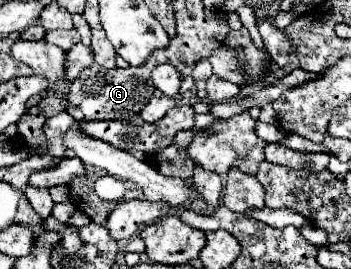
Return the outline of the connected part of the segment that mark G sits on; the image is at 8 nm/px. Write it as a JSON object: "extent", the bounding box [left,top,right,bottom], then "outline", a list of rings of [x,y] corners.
{"extent":[67,54,163,122],"outline":[[[151,54],[149,60],[139,68],[113,68],[105,70],[99,64],[91,64],[81,70],[81,74],[73,80],[71,90],[67,94],[67,112],[79,120],[79,122],[91,122],[91,120],[115,120],[115,118],[131,118],[137,116],[143,106],[151,100],[151,94],[155,92],[155,86],[151,82],[151,70],[153,66],[161,64],[163,60],[155,60],[157,54]]]}

